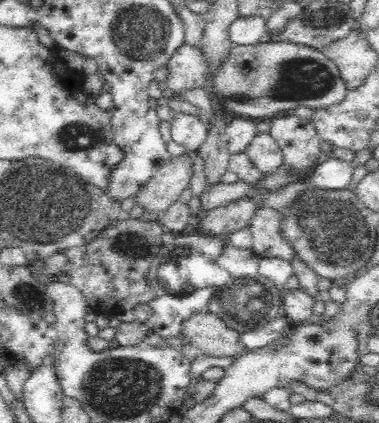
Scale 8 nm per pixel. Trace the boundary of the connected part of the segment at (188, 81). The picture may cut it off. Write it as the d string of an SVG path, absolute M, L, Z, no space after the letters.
M183 43L168 61L166 84L173 92L207 86L209 67L200 48Z

